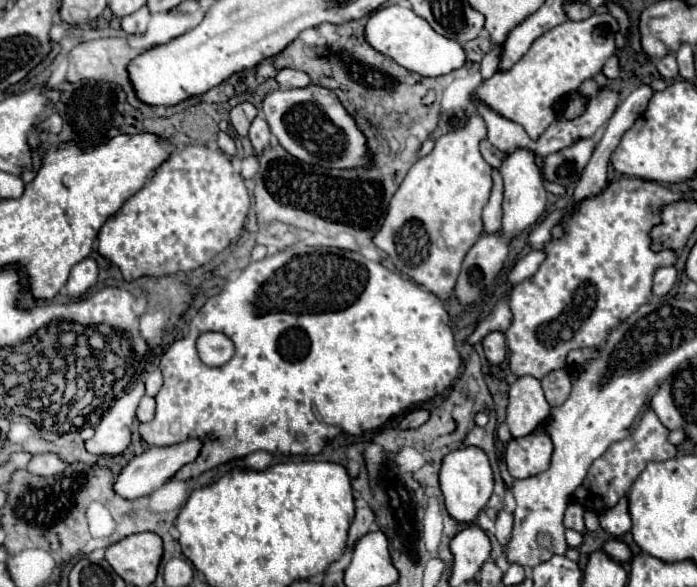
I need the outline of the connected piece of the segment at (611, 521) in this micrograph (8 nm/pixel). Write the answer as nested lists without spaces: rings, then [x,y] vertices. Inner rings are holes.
[[[621,499],[621,503],[617,503],[617,507],[605,511],[605,515],[601,515],[601,527],[611,533],[613,537],[623,537],[625,533],[631,531],[631,517],[629,517],[629,509],[627,509],[627,499]]]

